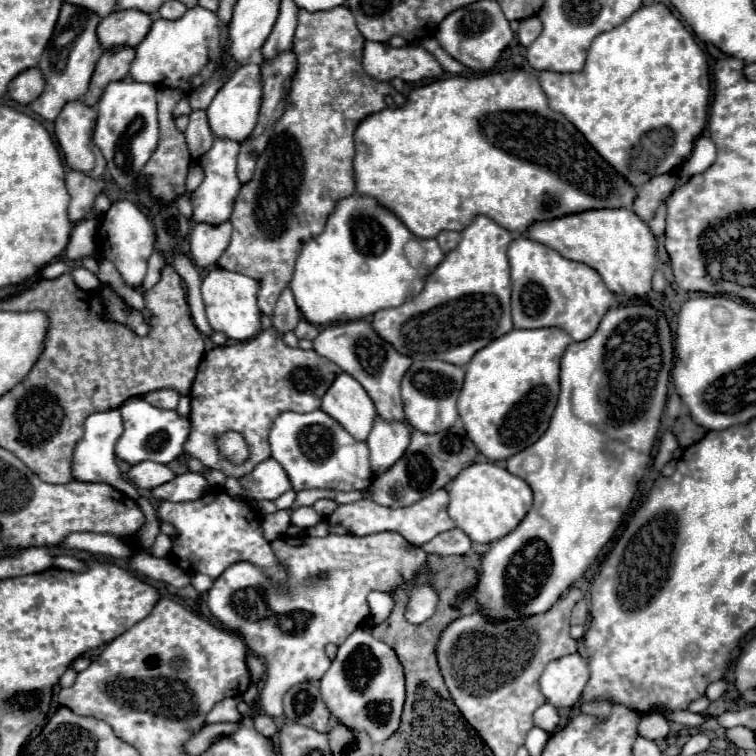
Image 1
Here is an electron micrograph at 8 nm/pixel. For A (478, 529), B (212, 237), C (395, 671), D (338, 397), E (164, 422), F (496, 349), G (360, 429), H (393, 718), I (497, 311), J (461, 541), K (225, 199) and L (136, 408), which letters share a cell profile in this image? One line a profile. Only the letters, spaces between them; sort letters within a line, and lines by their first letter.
A
B
C H
D G
E L
F
I
J
K

